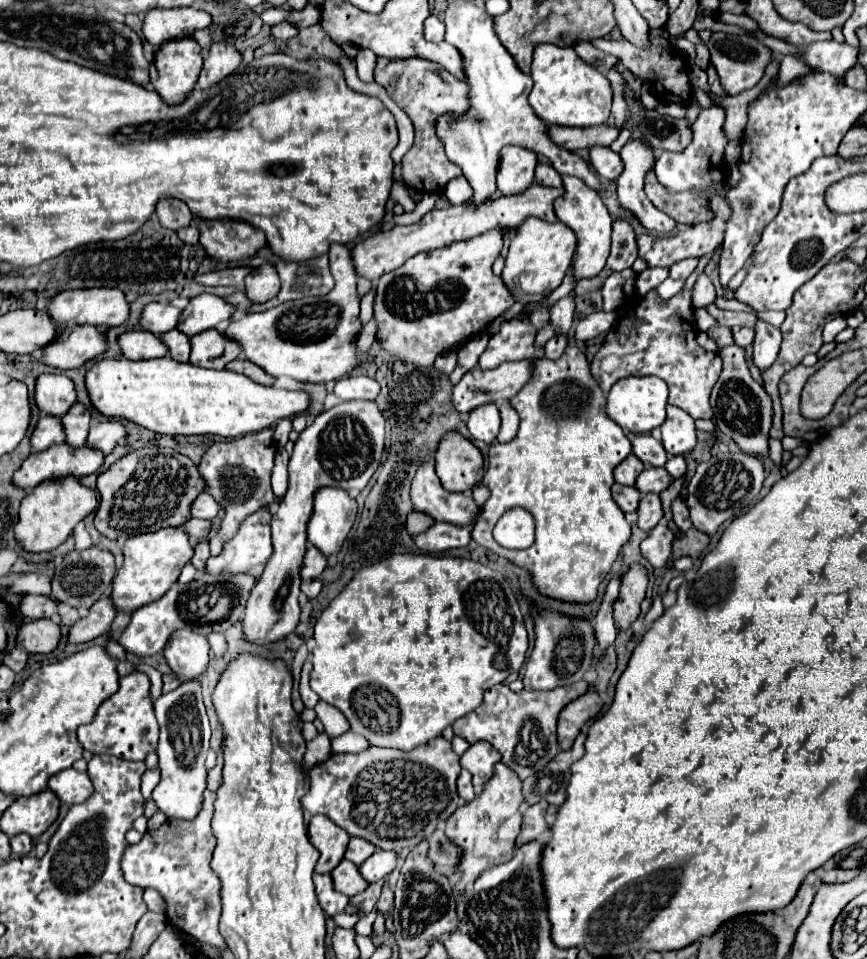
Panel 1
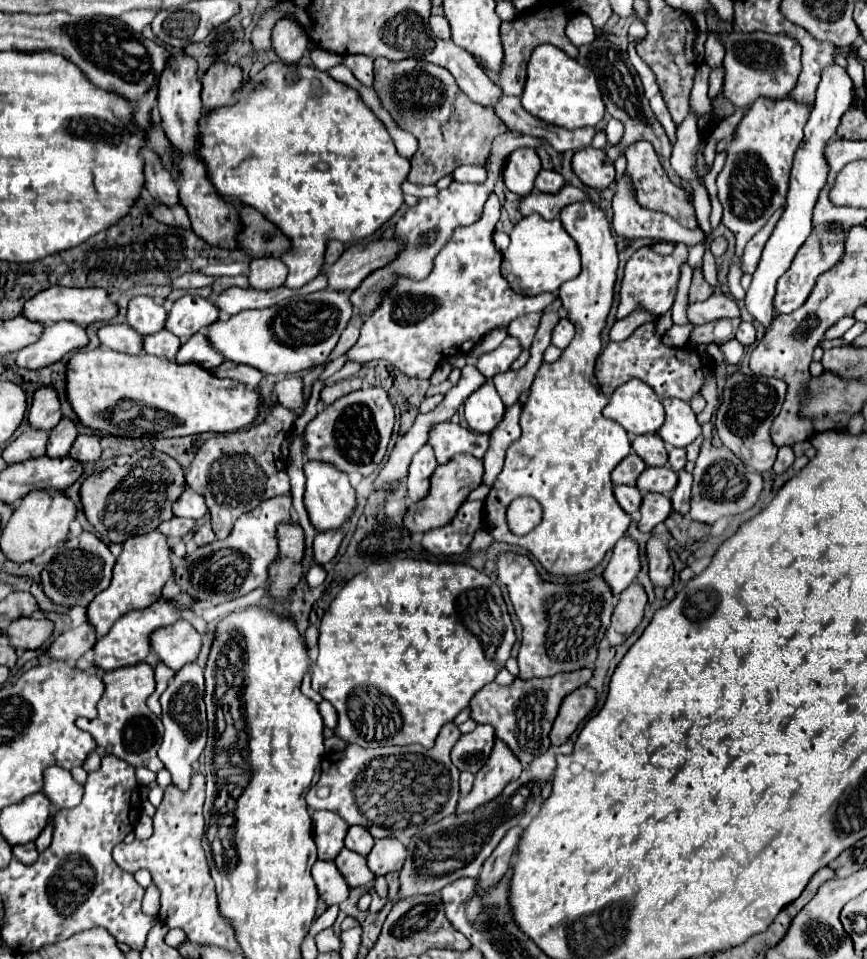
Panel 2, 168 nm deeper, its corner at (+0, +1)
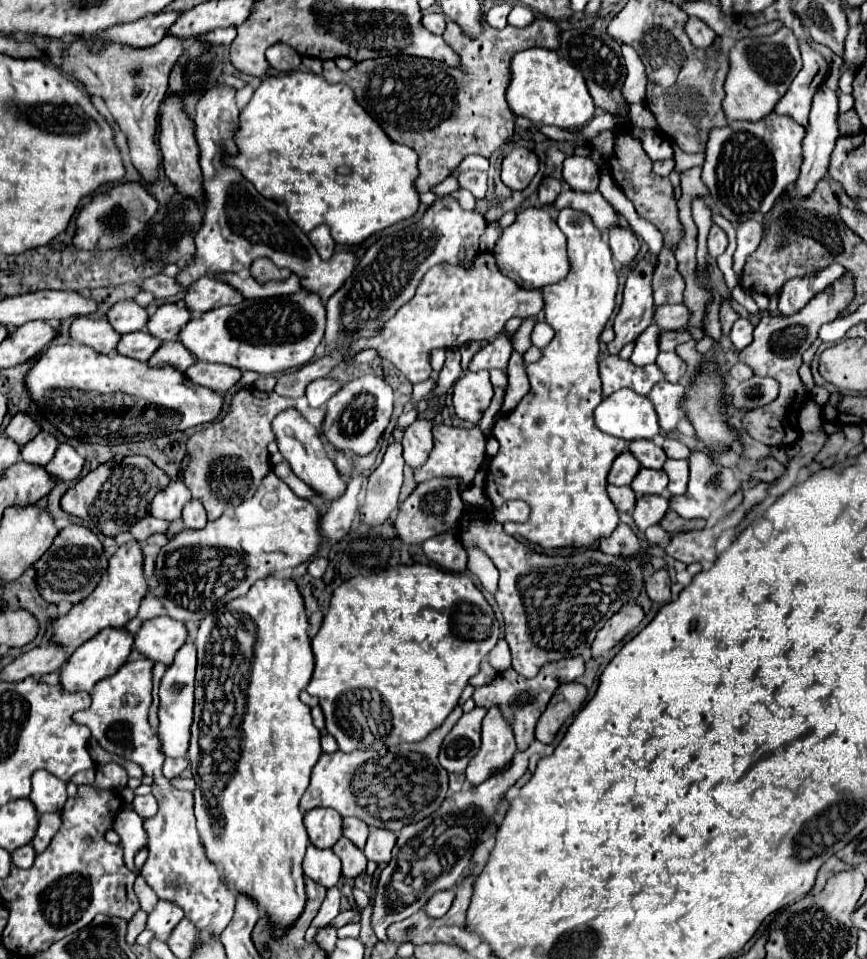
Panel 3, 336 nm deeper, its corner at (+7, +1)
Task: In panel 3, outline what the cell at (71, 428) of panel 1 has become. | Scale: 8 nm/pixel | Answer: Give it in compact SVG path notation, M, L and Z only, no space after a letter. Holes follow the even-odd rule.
M39 433L35 439L31 439L31 441L21 449L21 457L23 457L23 461L27 461L27 463L45 467L45 465L53 459L53 455L55 455L55 451L57 451L57 445L59 445L57 437L53 437L51 433Z

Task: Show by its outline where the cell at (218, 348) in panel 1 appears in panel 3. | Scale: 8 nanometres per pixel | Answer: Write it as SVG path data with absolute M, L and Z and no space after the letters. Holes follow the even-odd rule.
M167 341L159 347L157 353L153 353L153 359L149 359L149 367L177 367L177 371L185 371L191 363L193 363L193 355L189 355L189 351L185 351L185 347L179 341Z

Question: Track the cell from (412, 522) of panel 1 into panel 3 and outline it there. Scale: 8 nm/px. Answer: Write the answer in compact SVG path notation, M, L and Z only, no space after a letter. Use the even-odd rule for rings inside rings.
M431 479L427 483L417 485L415 491L401 503L393 525L403 543L421 545L423 541L431 539L435 535L453 531L459 523L463 509L465 509L465 505L461 501L457 479Z

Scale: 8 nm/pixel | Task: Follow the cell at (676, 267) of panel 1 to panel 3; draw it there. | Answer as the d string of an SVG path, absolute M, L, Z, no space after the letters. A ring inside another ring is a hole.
M645 255L639 265L629 271L621 309L615 317L615 339L607 345L609 355L617 355L623 345L631 343L639 333L643 333L653 323L653 291L651 291L651 277L653 277L655 263L649 255Z

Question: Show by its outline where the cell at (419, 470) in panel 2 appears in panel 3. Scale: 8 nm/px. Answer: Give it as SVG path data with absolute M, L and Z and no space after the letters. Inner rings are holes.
M415 419L407 429L403 437L403 459L413 469L427 461L431 449L433 449L433 435L431 435L433 423L425 419Z

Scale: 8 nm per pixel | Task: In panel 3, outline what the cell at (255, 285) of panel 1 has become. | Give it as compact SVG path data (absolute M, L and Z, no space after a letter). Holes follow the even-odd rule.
M261 257L261 259L255 259L253 265L251 265L251 275L265 283L265 281L273 281L273 279L287 279L291 275L289 269L279 269L273 265L273 261L269 261L267 257Z

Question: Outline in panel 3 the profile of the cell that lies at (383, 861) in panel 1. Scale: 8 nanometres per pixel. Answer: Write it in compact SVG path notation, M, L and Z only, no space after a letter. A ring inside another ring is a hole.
M373 829L367 837L367 845L363 849L365 857L369 861L375 863L389 863L391 859L391 851L395 847L395 833L393 831L385 831L385 829Z

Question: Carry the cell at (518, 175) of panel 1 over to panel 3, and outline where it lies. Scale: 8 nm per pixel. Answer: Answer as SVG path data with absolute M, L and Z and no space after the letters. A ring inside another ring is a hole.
M515 147L503 159L501 179L509 189L521 191L531 183L531 179L535 177L537 171L539 171L537 155L533 151L529 151L529 149L525 149L525 147Z

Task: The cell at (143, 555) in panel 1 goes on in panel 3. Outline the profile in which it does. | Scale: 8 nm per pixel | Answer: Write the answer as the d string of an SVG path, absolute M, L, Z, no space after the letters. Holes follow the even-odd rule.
M129 539L111 557L111 567L107 567L107 573L101 577L95 591L87 599L83 599L81 603L73 605L67 615L55 617L47 623L47 627L51 629L51 643L73 651L105 627L121 629L125 623L129 623L137 615L139 603L147 595L147 589L149 587L147 587L147 581L143 577L141 547L135 539Z

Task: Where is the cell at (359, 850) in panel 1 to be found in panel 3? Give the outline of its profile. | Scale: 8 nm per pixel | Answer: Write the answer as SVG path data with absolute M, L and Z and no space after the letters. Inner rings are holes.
M345 817L343 819L343 835L347 839L351 839L359 849L363 849L367 835L369 835L369 827L365 821L361 821L357 817Z

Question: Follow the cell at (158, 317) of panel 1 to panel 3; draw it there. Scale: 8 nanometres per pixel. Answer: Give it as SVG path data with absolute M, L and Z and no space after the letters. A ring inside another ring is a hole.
M119 301L107 311L107 321L117 333L133 333L147 325L149 315L145 307L137 305L135 301Z

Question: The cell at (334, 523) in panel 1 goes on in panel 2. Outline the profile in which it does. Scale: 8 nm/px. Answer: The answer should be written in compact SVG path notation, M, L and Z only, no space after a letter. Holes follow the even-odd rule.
M308 461L304 465L304 473L306 473L304 505L306 505L312 527L320 533L340 529L356 507L356 491L352 489L348 475L344 475L342 471L334 469L328 463L318 463L318 461Z

